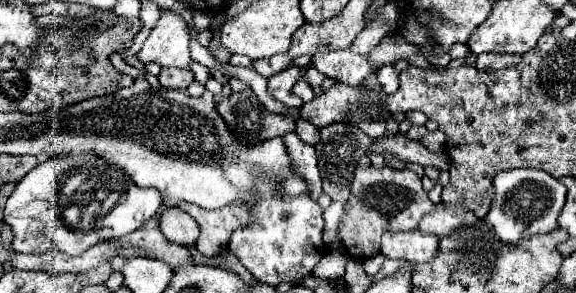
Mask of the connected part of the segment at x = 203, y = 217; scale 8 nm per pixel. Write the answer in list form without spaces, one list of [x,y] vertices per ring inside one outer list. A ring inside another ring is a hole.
[[[232,205],[218,211],[190,211],[182,207],[182,211],[190,213],[198,221],[200,237],[196,241],[196,249],[206,257],[218,255],[228,245],[234,229],[248,223],[248,209],[242,209],[242,205]]]

